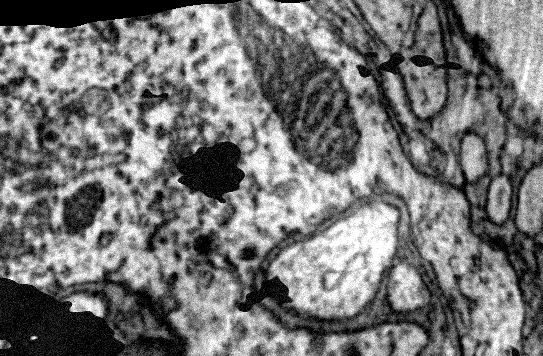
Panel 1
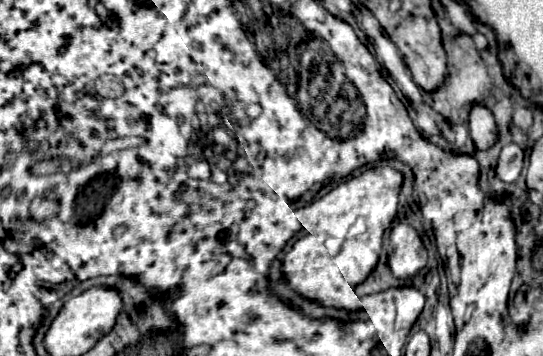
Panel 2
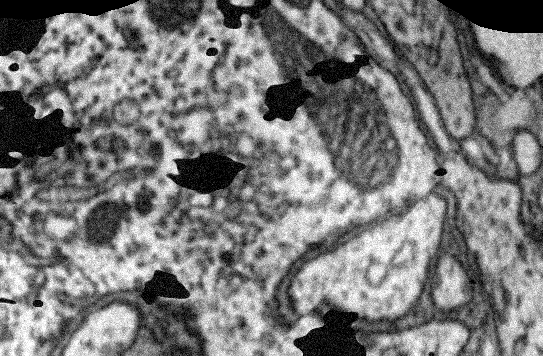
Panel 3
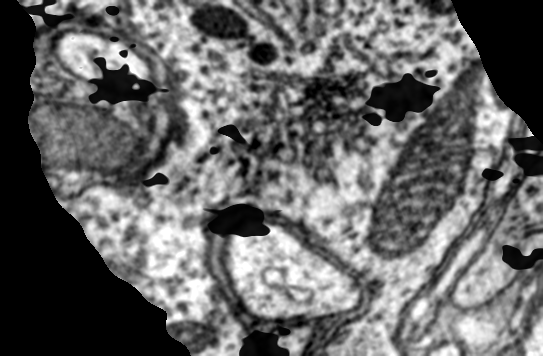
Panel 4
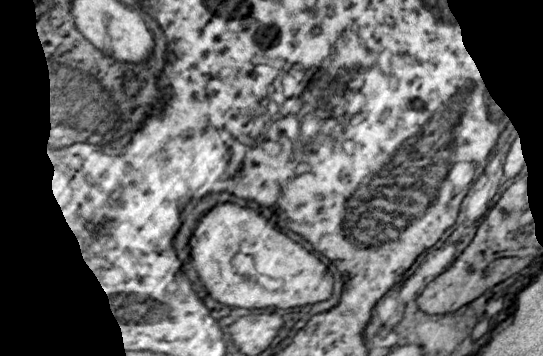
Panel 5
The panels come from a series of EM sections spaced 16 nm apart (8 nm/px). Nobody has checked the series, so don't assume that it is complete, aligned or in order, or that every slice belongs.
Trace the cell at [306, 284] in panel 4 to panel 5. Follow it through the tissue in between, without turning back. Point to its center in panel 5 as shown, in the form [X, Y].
[227, 231]

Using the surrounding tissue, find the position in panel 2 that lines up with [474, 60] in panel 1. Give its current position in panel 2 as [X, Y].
[467, 19]

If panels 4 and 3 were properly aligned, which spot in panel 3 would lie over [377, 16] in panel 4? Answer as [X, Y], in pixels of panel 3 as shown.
[162, 74]

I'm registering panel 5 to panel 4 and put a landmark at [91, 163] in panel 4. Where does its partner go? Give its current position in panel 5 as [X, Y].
[74, 124]

